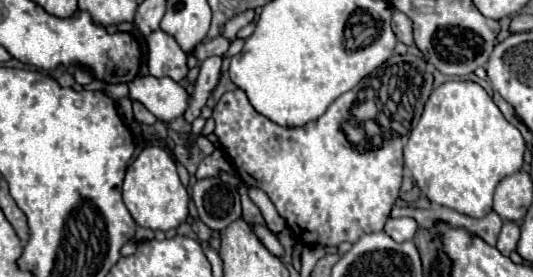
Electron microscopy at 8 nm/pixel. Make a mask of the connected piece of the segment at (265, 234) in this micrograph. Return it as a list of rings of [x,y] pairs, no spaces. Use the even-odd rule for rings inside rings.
[[[254,226],[254,232],[258,234],[258,238],[262,240],[262,244],[264,244],[272,254],[284,256],[284,248],[280,246],[280,242],[276,240],[276,236],[274,236],[268,228],[264,228],[264,226]]]

